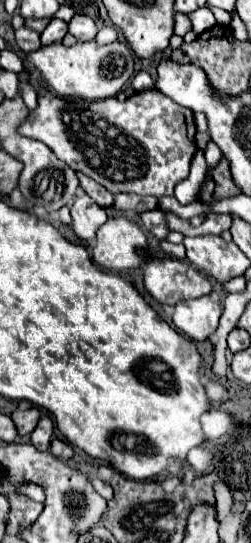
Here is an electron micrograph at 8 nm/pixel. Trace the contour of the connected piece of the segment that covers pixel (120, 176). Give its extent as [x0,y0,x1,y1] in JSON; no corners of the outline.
[19,90,197,196]

